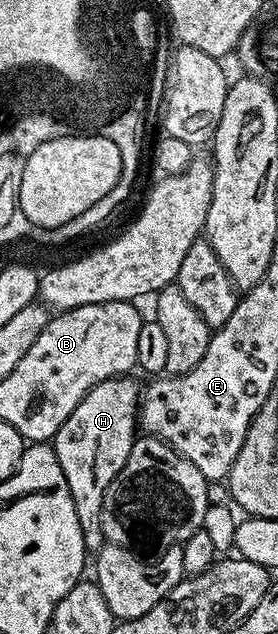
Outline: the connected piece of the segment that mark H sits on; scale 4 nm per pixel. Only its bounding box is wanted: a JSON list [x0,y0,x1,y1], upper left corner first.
[53,375,141,550]

